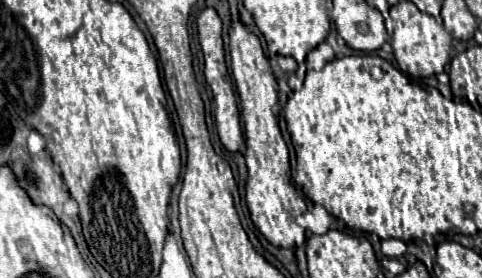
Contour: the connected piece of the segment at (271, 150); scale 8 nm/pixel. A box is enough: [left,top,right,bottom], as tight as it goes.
[228,17,306,249]

